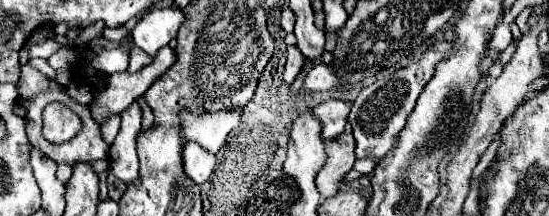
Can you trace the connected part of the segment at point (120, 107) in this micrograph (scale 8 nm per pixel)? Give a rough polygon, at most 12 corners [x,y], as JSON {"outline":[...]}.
{"outline":[[162,47],[138,73],[116,73],[92,105],[102,125],[120,115],[176,61]]}

